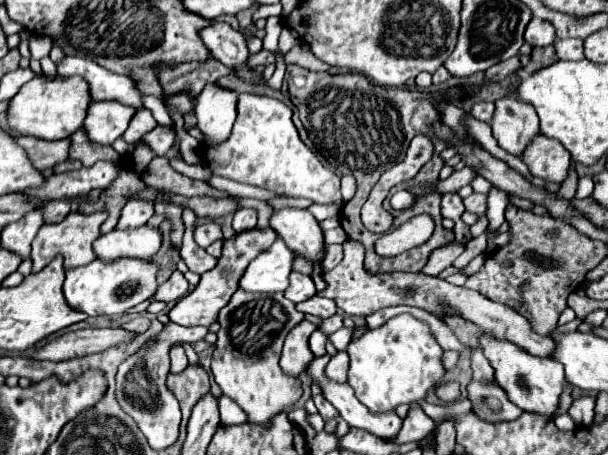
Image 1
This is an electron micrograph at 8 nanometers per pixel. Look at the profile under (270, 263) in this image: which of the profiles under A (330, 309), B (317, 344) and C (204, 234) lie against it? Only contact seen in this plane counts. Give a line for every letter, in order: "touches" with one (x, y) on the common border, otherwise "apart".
A: apart
B: apart
C: apart

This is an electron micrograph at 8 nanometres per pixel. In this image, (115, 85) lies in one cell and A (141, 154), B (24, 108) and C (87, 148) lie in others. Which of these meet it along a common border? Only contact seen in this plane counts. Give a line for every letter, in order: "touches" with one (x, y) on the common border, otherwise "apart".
A: apart
B: touches (83, 79)
C: apart

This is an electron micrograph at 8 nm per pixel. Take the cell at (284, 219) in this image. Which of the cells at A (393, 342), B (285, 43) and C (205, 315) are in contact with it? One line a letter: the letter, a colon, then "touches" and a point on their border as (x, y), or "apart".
A: apart
B: apart
C: touches (274, 231)

